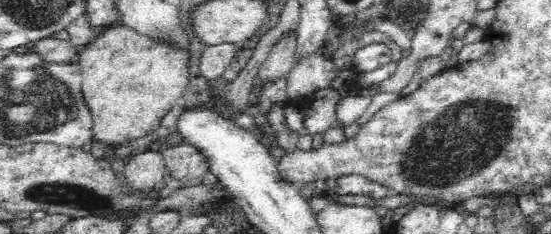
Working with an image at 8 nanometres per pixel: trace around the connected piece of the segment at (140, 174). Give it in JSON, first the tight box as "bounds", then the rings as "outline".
{"bounds":[122,147,166,192],"outline":[[[154,147],[133,153],[125,164],[122,172],[125,185],[142,192],[156,187],[162,181],[166,168],[161,150]]]}

